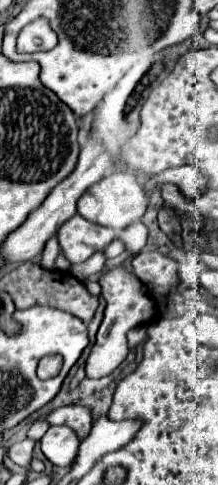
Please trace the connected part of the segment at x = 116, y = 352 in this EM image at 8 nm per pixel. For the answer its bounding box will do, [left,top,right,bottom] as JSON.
[85,266,157,376]

